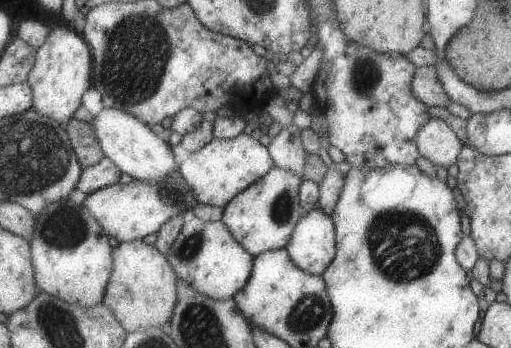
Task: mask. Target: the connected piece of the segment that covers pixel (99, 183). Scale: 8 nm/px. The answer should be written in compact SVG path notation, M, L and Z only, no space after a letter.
M102 157L94 166L82 168L75 188L86 194L94 193L95 190L115 185L120 173L119 167L111 159Z

